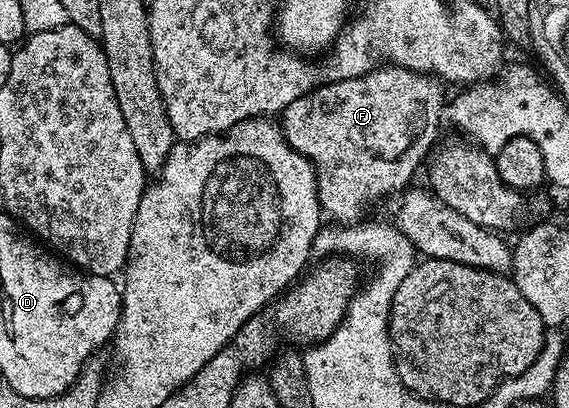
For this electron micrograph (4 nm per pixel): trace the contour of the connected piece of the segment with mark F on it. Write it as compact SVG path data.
M380 64L357 78L317 86L312 93L294 100L294 104L284 110L278 125L290 148L306 156L315 166L320 208L327 217L329 214L334 221L344 222L340 224L359 223L365 217L364 206L387 194L399 195L413 181L416 169L423 164L424 157L426 162L437 145L436 133L445 117L444 89L445 83L433 75L417 74L405 66Z

